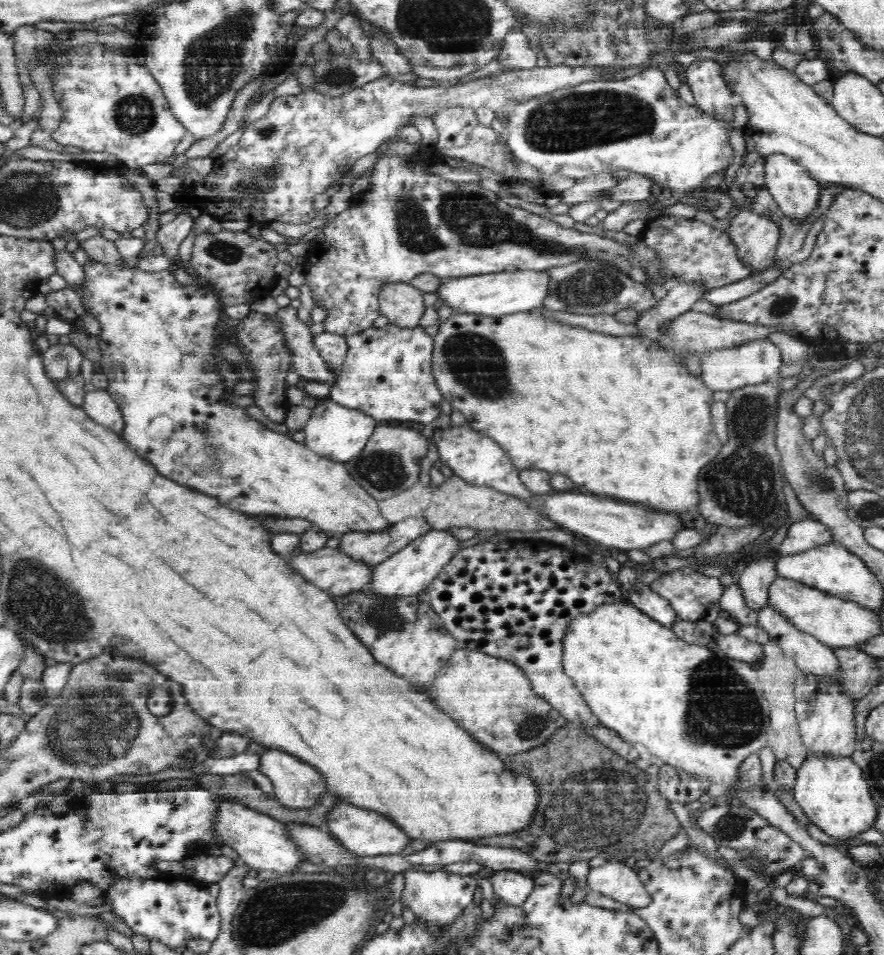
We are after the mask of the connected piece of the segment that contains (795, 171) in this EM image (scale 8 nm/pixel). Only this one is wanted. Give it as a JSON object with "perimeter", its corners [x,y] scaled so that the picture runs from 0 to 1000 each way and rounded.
{"perimeter":[[[883,161],[867,164],[865,186],[864,196],[880,214],[885,226],[894,229],[898,238],[903,240],[914,238],[915,242],[917,236],[930,226],[929,207],[933,194],[919,186],[913,178],[897,165]]]}

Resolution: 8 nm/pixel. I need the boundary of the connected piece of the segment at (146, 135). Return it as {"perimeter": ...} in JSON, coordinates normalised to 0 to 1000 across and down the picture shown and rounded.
{"perimeter":[[[59,35],[58,42],[49,46],[42,53],[41,63],[34,65],[34,71],[45,71],[52,65],[57,67],[57,73],[52,73],[52,82],[59,87],[61,105],[70,115],[63,143],[72,153],[87,153],[96,158],[123,159],[129,161],[137,173],[143,173],[148,178],[157,179],[165,172],[183,171],[196,163],[197,155],[208,145],[210,135],[197,124],[190,114],[189,106],[183,94],[166,75],[166,72],[157,66],[152,57],[140,57],[127,53],[120,48],[120,54],[113,46],[86,46],[85,50],[63,52],[63,48],[71,43],[66,42]]]}

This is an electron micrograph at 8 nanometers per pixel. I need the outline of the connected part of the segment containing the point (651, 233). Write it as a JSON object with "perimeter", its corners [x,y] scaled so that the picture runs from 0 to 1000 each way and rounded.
{"perimeter":[[[743,226],[741,229],[733,232],[731,240],[726,243],[725,247],[727,248],[729,253],[732,253],[735,258],[741,258],[741,261],[745,262],[747,266],[750,266],[750,270],[755,270],[752,272],[752,281],[755,281],[757,285],[764,286],[764,291],[766,291],[765,294],[792,293],[793,291],[793,293],[798,293],[798,297],[800,297],[798,302],[801,303],[839,293],[840,291],[848,289],[852,285],[852,281],[847,276],[842,276],[833,266],[829,249],[822,242],[817,242],[798,232],[792,232],[792,230],[786,227]]]}

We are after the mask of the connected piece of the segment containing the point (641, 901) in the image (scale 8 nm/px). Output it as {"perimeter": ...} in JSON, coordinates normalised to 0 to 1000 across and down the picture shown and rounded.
{"perimeter":[[[687,902],[681,907],[667,909],[664,927],[672,934],[680,934],[684,941],[695,942],[718,951],[735,945],[726,923],[715,906]]]}

